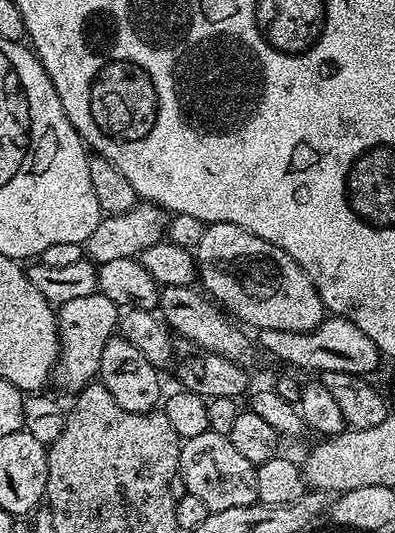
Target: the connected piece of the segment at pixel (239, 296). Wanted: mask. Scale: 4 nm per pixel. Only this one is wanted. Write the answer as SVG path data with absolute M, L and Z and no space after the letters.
M210 222L205 225L204 231L202 232L202 240L198 240L194 253L196 255L196 273L198 275L199 285L203 287L221 307L226 308L226 306L229 306L229 308L241 318L241 320L239 319L241 323L249 322L249 324L244 324L247 324L249 327L256 326L255 329L257 331L269 330L270 328L282 328L282 332L306 332L307 330L318 328L318 324L324 321L326 311L322 300L318 296L318 292L314 288L314 284L310 280L310 276L306 276L306 272L303 268L300 267L289 254L282 252L282 248L278 248L274 244L262 240L262 236L254 236L254 232L246 232L246 228L238 228L238 224Z

